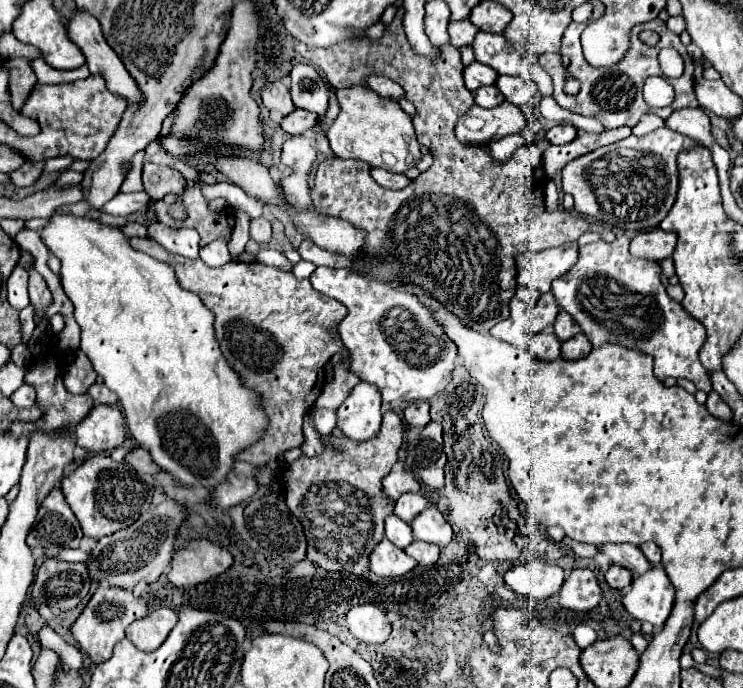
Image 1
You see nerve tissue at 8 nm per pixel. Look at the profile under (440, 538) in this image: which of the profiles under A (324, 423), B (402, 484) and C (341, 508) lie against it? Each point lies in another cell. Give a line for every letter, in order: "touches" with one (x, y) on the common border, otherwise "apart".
A: apart
B: apart
C: apart

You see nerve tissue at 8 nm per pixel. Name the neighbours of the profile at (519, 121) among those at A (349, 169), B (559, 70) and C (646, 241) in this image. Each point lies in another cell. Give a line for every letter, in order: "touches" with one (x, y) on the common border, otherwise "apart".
A: touches (459, 138)
B: apart
C: apart

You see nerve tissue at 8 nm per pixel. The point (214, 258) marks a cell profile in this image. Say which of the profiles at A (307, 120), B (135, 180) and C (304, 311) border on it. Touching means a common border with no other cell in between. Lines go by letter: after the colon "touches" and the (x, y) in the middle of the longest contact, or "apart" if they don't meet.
A: apart
B: apart
C: touches (213, 266)

